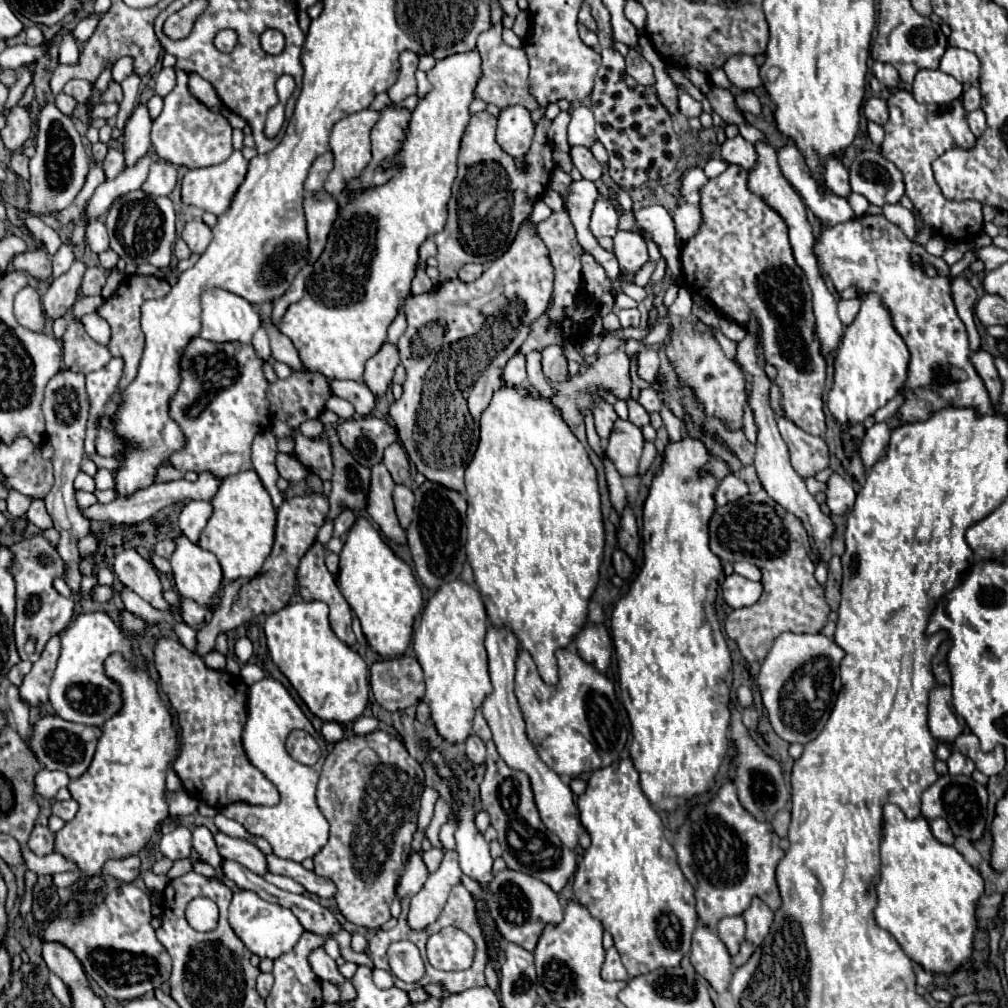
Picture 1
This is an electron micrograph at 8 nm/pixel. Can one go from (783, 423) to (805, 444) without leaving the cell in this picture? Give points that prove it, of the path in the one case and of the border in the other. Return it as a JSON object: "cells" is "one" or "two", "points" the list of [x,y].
{"cells":"one","points":[[802,445]]}

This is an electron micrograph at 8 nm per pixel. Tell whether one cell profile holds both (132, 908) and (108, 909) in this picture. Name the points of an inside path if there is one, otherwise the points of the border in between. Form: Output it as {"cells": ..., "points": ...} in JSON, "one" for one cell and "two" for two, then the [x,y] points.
{"cells":"one","points":[[120,911]]}

